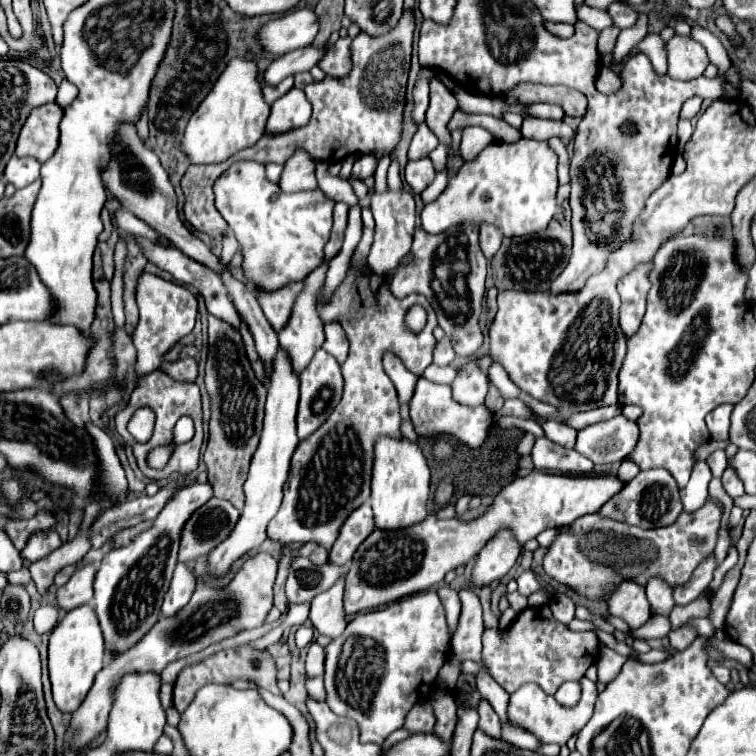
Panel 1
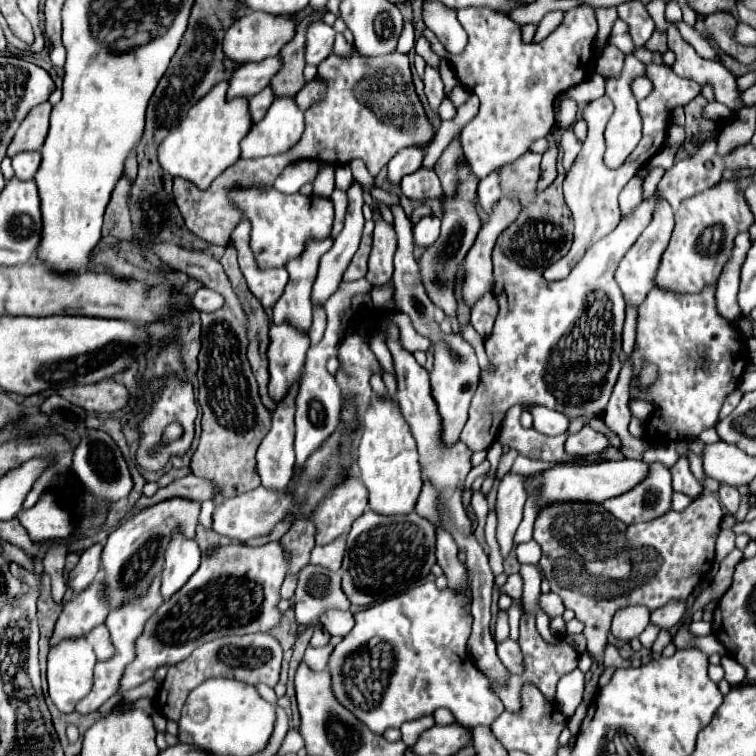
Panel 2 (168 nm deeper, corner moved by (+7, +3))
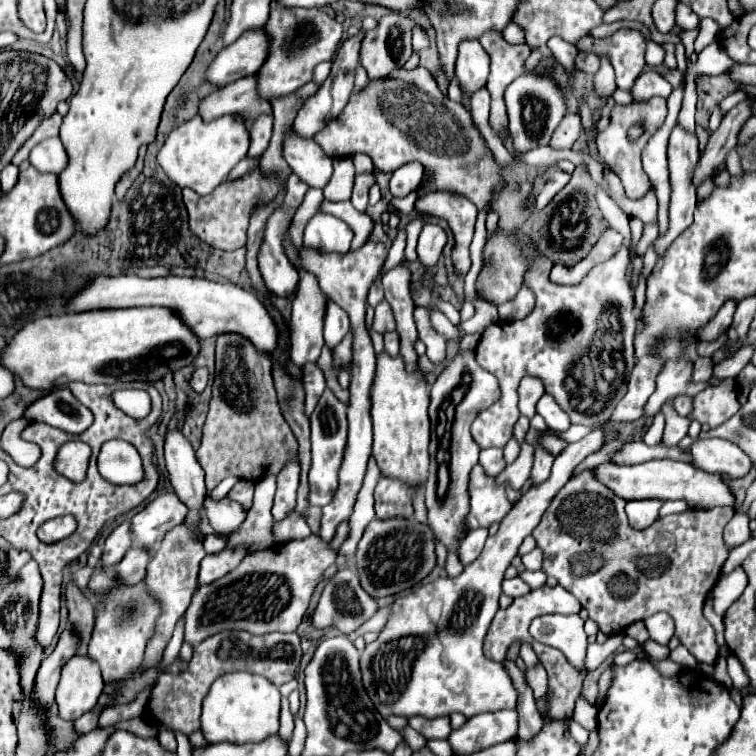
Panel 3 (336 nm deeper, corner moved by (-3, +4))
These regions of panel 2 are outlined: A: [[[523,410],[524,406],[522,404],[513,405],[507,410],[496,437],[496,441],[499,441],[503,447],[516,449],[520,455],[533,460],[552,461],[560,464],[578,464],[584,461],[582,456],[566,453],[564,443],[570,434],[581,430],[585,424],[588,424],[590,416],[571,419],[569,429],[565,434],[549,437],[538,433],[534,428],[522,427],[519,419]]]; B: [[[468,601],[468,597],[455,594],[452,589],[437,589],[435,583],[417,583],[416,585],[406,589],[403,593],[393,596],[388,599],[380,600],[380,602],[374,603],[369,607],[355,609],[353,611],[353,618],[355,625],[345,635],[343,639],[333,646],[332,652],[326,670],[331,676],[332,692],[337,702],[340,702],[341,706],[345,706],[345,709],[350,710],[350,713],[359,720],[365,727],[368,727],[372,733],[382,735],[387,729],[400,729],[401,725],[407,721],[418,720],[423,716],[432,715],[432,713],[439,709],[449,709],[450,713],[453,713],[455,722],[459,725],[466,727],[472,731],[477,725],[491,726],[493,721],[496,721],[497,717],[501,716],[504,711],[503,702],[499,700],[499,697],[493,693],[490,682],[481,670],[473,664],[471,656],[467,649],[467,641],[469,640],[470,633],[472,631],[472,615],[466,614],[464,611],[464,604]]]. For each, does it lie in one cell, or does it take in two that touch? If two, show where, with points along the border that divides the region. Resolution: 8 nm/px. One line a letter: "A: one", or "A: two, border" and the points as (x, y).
A: one
B: one

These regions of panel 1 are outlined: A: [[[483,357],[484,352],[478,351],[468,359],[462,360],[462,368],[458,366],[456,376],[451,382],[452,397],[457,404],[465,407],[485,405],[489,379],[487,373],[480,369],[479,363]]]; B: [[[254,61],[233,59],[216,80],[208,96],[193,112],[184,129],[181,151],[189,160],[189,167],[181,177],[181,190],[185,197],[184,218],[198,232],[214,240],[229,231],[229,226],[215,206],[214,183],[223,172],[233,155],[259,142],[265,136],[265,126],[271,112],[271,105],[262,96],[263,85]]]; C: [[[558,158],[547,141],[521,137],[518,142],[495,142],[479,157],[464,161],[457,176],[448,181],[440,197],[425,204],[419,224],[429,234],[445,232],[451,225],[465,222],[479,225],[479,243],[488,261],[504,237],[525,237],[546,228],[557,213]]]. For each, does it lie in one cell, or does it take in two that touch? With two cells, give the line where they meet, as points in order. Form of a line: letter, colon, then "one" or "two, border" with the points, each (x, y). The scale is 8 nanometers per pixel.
A: one
B: two, border (225, 164), (221, 162), (189, 165)
C: two, border (478, 224), (488, 220), (504, 236)

